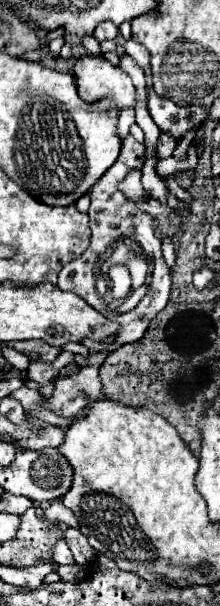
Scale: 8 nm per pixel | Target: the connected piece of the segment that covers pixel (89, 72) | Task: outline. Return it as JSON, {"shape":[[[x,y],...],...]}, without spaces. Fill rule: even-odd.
{"shape":[[[102,55],[80,57],[76,61],[74,73],[78,79],[78,95],[84,101],[96,103],[102,99],[110,99],[118,113],[136,105],[136,87],[132,79]]]}

